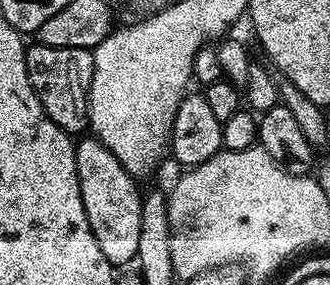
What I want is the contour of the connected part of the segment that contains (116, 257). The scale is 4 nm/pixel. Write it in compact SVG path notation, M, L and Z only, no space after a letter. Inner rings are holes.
M82 137L75 142L74 152L76 153L76 173L78 174L78 180L80 181L80 197L84 201L84 213L88 217L88 225L92 229L92 233L96 237L96 245L100 245L100 253L104 253L104 257L108 257L108 261L115 265L121 265L121 263L133 264L138 257L138 250L140 249L140 209L142 208L142 196L143 192L138 191L135 176L128 173L128 169L124 169L124 165L120 165L120 161L116 161L116 157L112 157L112 153L105 145L100 142L99 139L93 137Z

